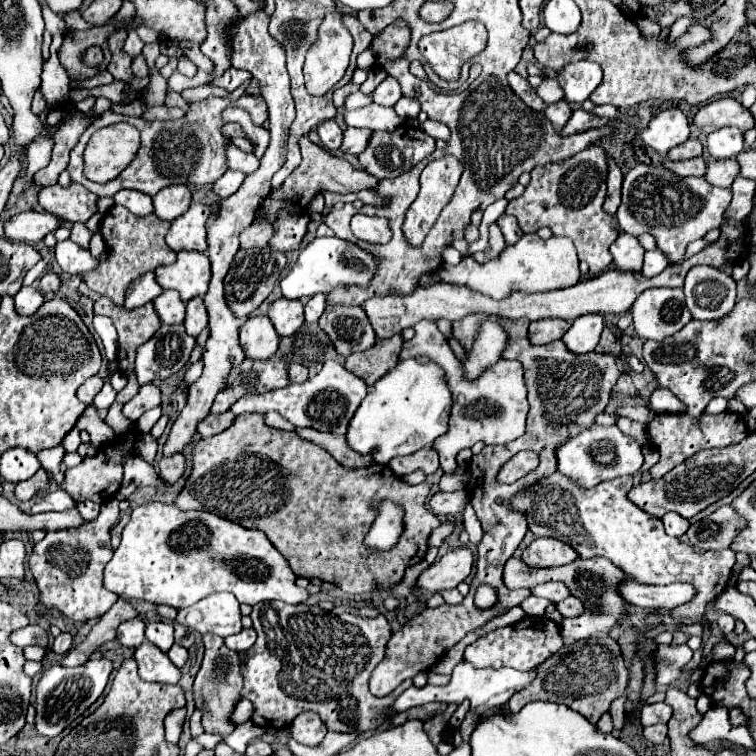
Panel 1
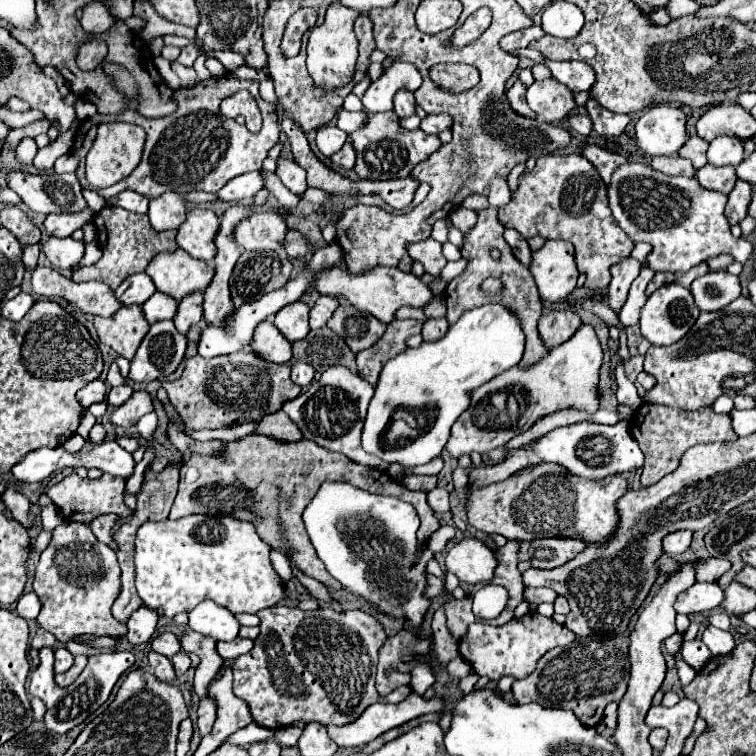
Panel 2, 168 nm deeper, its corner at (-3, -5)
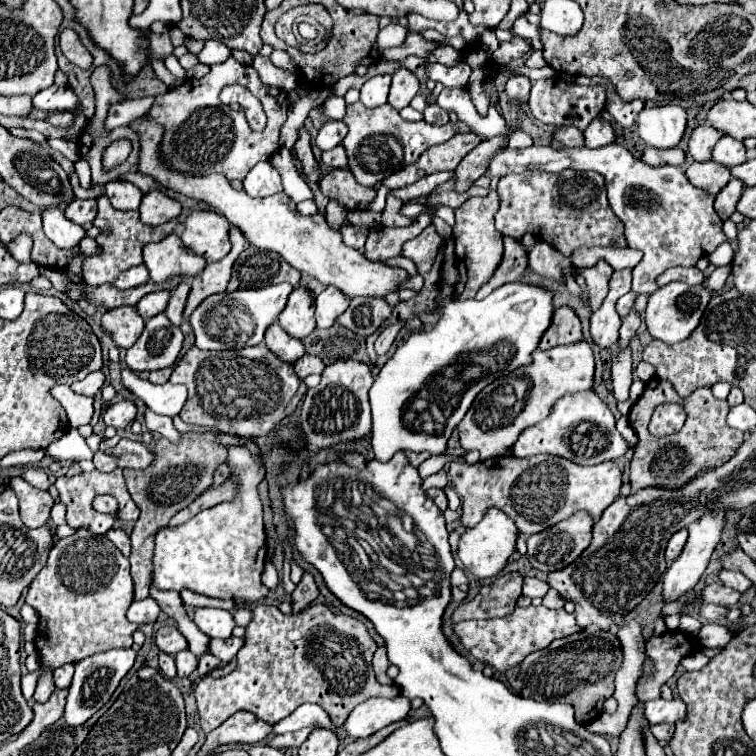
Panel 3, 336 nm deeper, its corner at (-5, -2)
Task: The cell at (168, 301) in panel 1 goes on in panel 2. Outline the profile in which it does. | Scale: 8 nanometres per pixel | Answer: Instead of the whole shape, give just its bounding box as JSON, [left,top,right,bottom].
[142,292,178,324]

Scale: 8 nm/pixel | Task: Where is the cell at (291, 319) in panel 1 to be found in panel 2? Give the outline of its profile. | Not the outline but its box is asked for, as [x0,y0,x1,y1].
[274,300,310,342]

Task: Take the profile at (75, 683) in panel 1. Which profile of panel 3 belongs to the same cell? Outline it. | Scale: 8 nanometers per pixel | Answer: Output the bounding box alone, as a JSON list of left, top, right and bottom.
[64,649,134,727]

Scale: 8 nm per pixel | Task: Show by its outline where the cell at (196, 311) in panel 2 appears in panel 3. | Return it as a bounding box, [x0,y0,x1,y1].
[166,283,190,325]

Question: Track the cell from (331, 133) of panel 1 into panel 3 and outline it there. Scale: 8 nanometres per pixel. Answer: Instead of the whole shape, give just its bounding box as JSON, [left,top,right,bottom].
[316,121,346,151]

